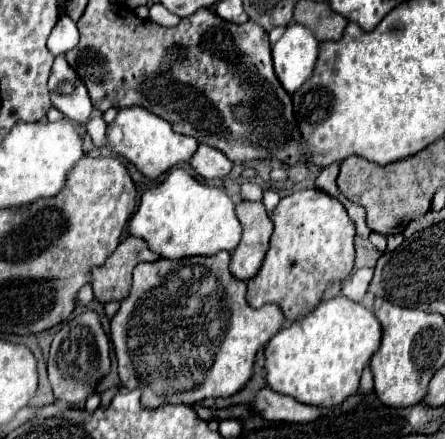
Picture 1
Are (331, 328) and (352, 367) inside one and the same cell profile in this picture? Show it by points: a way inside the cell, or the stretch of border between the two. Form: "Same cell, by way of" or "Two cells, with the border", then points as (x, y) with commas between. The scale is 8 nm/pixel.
Same cell, by way of (346, 345)

